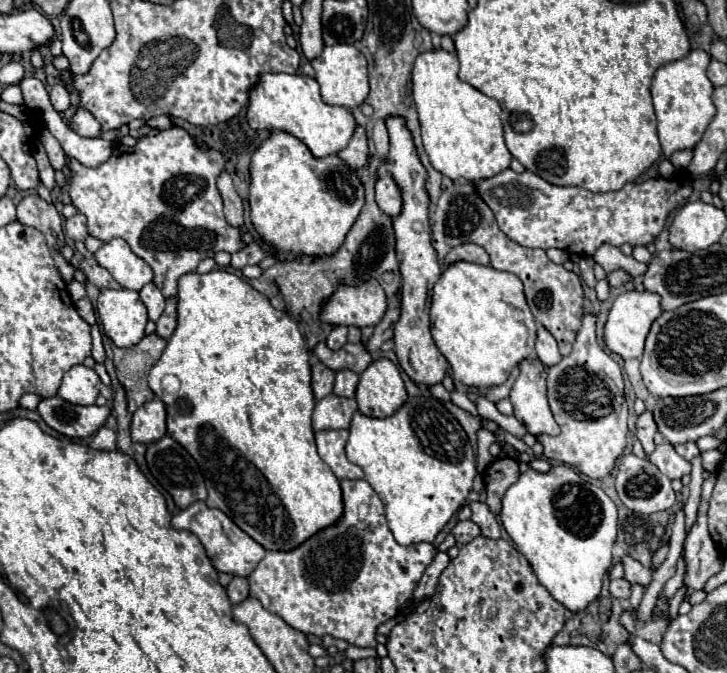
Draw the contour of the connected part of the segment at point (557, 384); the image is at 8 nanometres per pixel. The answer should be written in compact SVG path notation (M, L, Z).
M585 316L583 326L577 332L577 340L569 356L565 356L559 364L549 368L547 374L547 394L551 412L561 428L559 436L537 436L537 440L545 446L545 456L549 460L557 460L577 468L589 478L605 478L615 468L617 458L623 454L627 444L627 402L623 398L623 376L619 366L601 350L595 338L595 316Z

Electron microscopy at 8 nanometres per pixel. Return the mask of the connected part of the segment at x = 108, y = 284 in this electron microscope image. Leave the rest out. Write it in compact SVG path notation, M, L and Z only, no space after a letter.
M83 260L83 262L79 264L79 268L85 272L87 280L93 282L97 288L121 288L121 286L113 280L113 276L111 276L105 268L101 268L99 264L87 264L87 262Z

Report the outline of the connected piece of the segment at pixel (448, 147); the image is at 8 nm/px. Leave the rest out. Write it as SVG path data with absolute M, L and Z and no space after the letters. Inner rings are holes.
M431 50L417 56L413 66L413 98L419 112L421 122L421 136L425 152L433 164L435 170L439 170L443 176L451 180L471 180L479 182L485 178L491 178L511 164L511 152L505 146L503 140L503 126L501 126L501 106L497 100L485 96L471 84L459 80L459 60L455 54L449 54L445 50Z

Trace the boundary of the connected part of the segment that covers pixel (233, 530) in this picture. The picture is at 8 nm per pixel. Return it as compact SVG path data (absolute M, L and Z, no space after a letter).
M205 502L191 504L189 508L175 514L171 526L175 530L191 530L201 540L217 572L225 572L231 576L249 576L265 556L265 548L261 548L261 544L257 544L249 534L241 532L241 528L237 528L237 524L233 524L233 520L229 520L229 516L225 516L221 510L209 508Z

